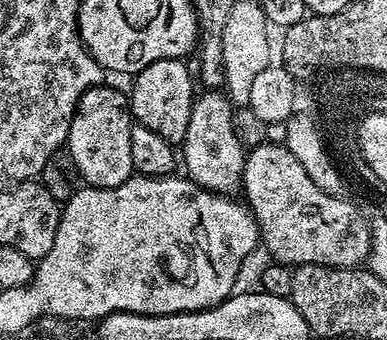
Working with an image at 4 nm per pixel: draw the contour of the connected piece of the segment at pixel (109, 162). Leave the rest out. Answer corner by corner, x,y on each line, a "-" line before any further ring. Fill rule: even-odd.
108,83
87,89
78,99
70,123
66,150
72,156
71,168
80,172
85,186
94,189
113,189
126,183
134,175
130,155
130,131
134,124
127,92
119,93

